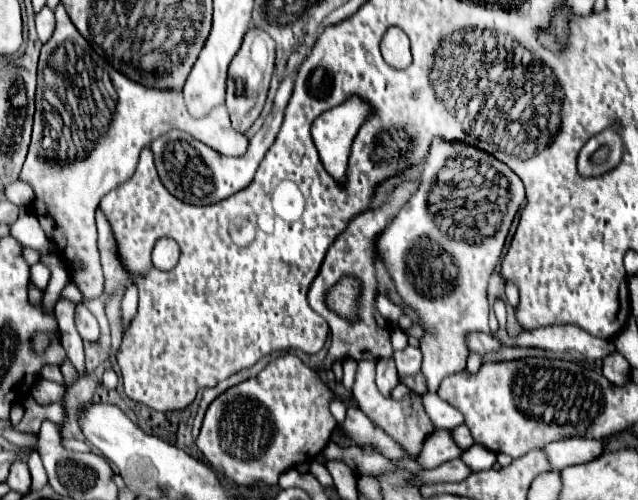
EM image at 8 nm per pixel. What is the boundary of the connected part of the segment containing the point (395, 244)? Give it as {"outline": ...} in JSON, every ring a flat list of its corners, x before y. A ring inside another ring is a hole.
{"outline":[[436,139,422,167,418,191,376,239,378,257,384,259,390,275,394,277,400,297,420,315,426,327,426,337,422,339,420,349,424,353,422,373,428,381,430,393,438,391,438,385,444,377,448,377,448,373,464,371,468,359,466,337,474,331,488,331,488,279,500,261,508,229,520,205,524,203,524,197,524,185,520,177,512,173,510,167,496,161,492,155,486,155,464,143,444,143],[450,261,454,261,458,267,458,279,454,277,454,281,450,281]]}

